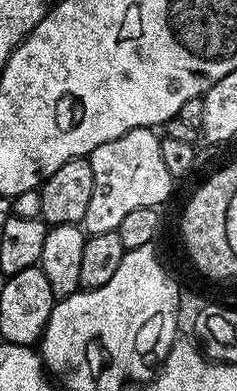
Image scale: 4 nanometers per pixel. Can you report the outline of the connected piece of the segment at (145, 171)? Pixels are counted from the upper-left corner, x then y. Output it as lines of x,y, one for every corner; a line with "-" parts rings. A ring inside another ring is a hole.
135,128
110,142
102,142
102,146
94,149
90,157
94,190
82,221
88,236
115,232
126,214
142,210
142,206
163,205
163,200
171,194
174,181
162,162
161,137
156,134
151,128

